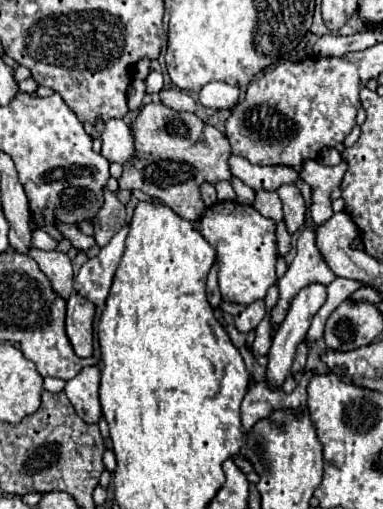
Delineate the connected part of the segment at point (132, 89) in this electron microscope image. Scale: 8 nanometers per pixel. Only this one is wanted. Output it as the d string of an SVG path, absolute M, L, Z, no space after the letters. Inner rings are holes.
M131 82L131 86L127 88L127 106L129 110L139 110L141 108L141 102L143 102L143 96L145 96L145 82Z

